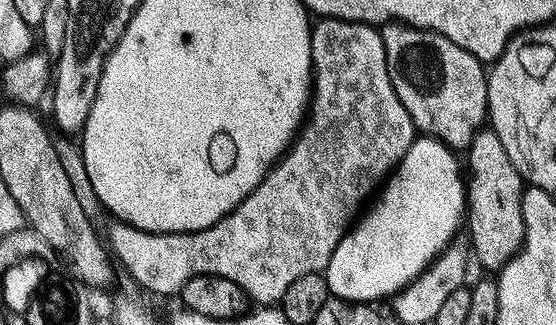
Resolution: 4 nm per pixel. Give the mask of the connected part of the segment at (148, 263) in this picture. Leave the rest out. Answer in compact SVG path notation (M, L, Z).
M318 18L311 27L311 61L313 62L311 98L307 114L296 139L290 143L289 150L266 173L263 181L259 181L259 185L255 185L255 189L251 194L230 215L224 215L218 223L202 231L163 231L158 233L156 231L144 231L138 227L132 227L130 223L120 221L113 221L108 224L108 227L110 226L109 239L107 235L108 248L116 262L117 259L121 262L126 271L125 275L138 288L144 289L146 287L149 291L161 291L164 287L180 289L187 280L196 275L218 275L219 277L227 277L227 281L235 281L235 285L239 285L239 289L243 289L254 304L277 305L280 304L283 293L287 293L291 281L295 281L298 277L303 277L307 273L324 272L326 265L331 261L331 253L335 253L335 245L339 245L339 241L345 236L345 232L358 218L359 212L362 210L362 208L360 209L361 202L369 194L372 196L382 186L383 180L401 162L401 158L405 156L407 149L413 144L415 128L407 109L403 109L403 101L399 101L399 93L395 93L395 85L391 85L391 73L387 73L387 53L383 49L383 37L374 24L347 21L346 19Z

